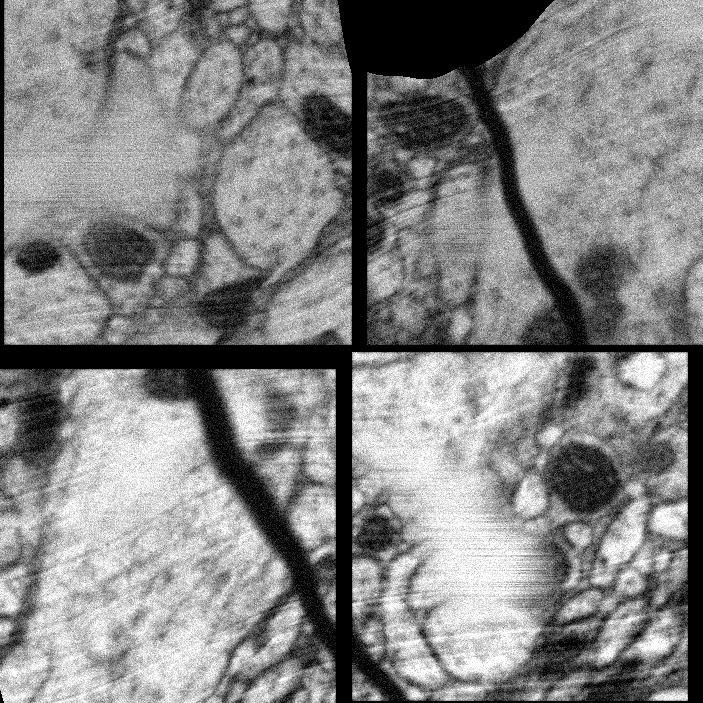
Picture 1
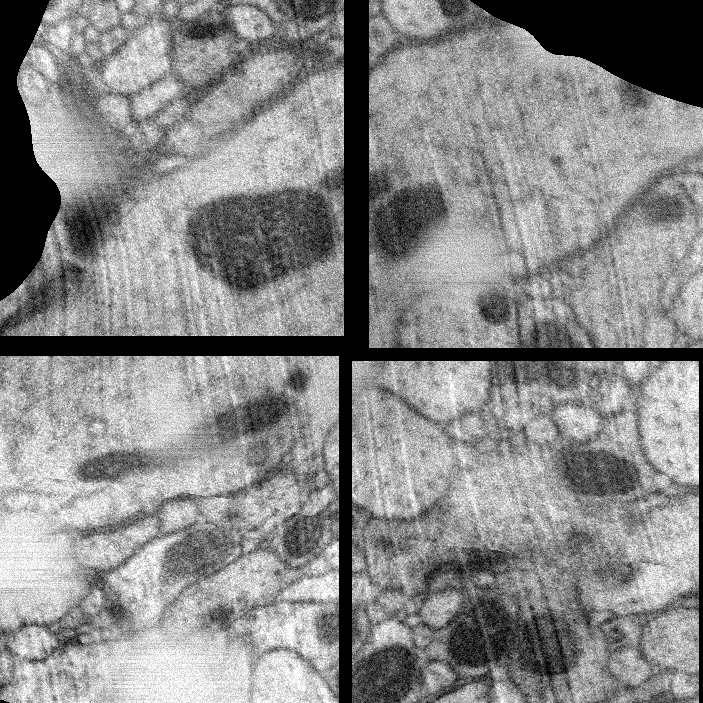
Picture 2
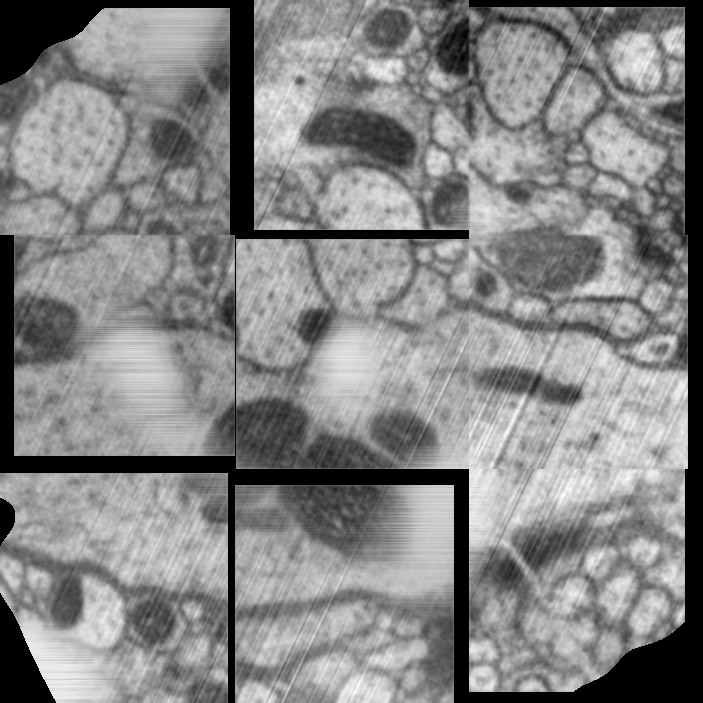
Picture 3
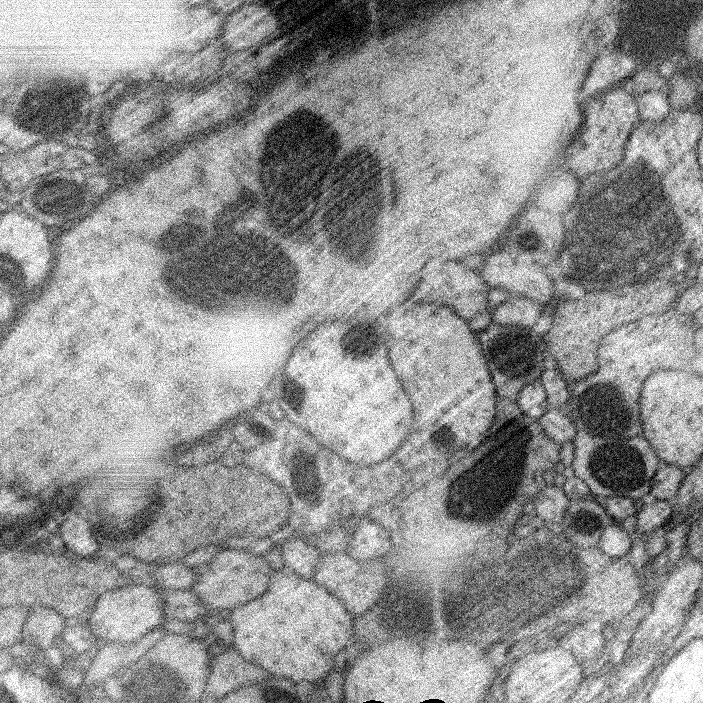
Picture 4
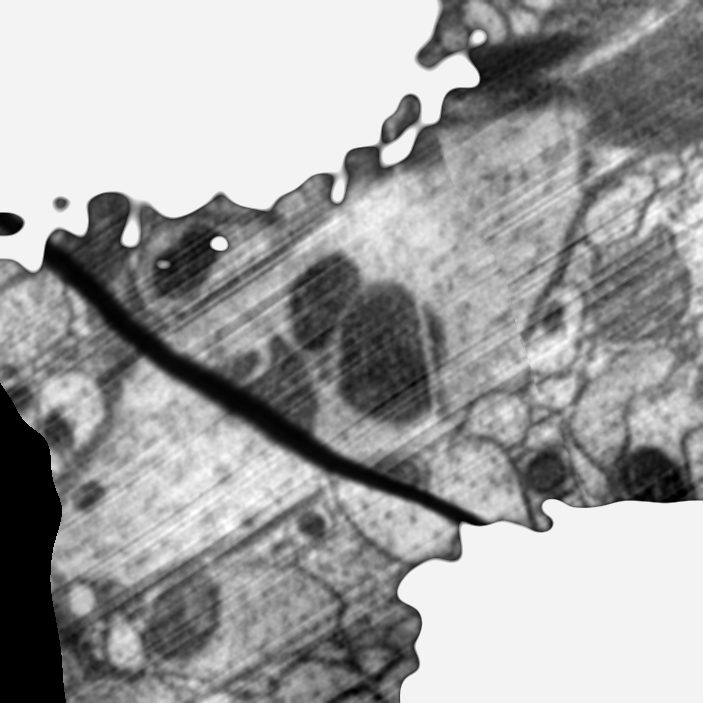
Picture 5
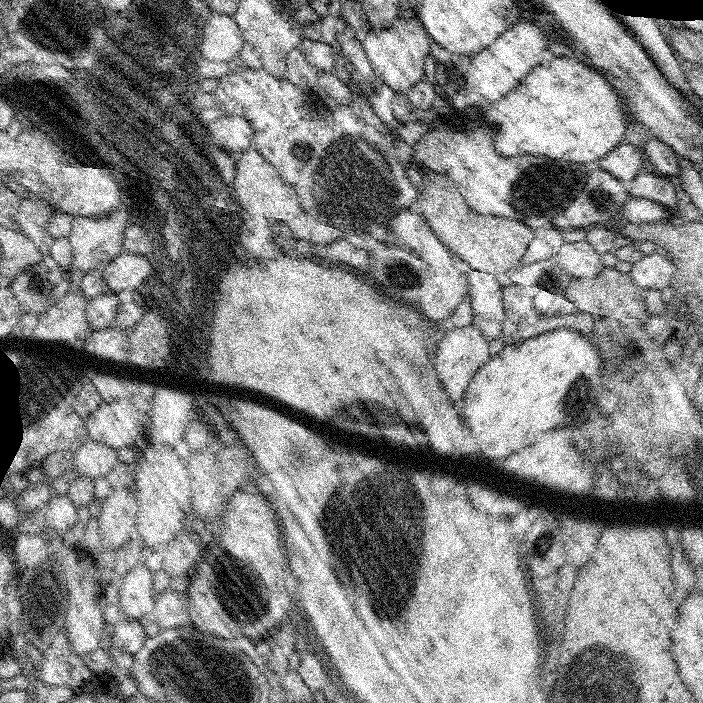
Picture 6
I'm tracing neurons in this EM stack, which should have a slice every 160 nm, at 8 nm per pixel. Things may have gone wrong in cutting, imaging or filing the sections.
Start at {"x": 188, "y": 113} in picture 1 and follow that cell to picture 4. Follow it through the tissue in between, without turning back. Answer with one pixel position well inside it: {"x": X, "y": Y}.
{"x": 237, "y": 576}

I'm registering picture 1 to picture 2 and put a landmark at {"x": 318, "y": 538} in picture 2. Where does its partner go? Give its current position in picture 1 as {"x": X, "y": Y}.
{"x": 396, "y": 524}

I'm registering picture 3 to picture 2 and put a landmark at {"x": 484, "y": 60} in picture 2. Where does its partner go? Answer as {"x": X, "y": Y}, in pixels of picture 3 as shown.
{"x": 77, "y": 552}

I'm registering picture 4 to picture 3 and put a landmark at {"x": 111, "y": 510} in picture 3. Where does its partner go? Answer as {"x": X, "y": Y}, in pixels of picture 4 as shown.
{"x": 92, "y": 296}

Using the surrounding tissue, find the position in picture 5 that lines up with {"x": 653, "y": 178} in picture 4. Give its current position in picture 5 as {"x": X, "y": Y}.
{"x": 660, "y": 246}

